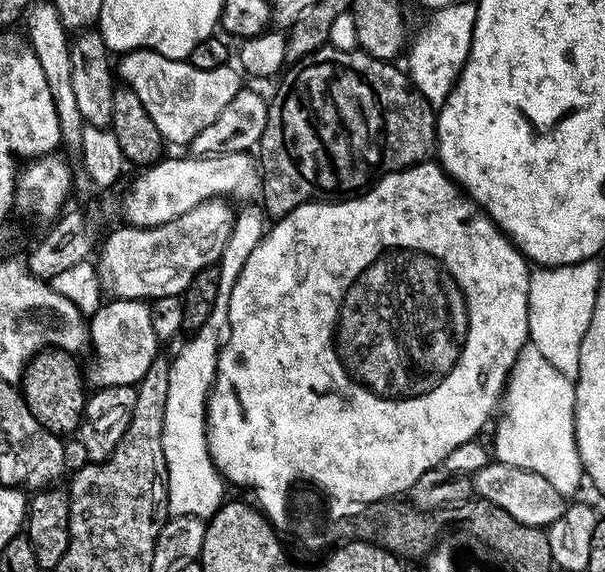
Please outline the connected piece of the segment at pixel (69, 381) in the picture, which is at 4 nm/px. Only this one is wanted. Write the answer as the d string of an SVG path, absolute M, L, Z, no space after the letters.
M49 348L39 350L28 361L28 367L18 383L18 389L24 395L26 408L51 434L65 436L75 435L80 428L80 416L84 412L86 401L86 378L82 373L82 366L78 363L77 355L68 354L65 350Z

